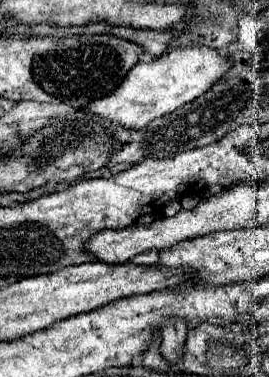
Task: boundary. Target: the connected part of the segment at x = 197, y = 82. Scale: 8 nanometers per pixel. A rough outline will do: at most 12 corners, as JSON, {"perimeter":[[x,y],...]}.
{"perimeter":[[210,47],[136,63],[86,111],[142,129],[206,93],[230,65]]}

